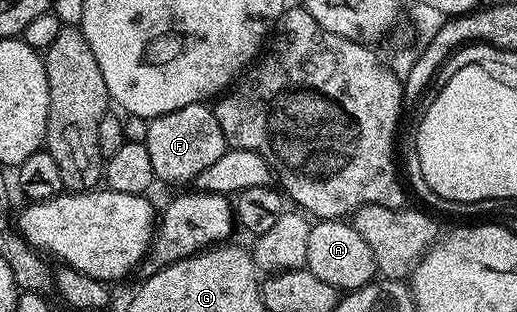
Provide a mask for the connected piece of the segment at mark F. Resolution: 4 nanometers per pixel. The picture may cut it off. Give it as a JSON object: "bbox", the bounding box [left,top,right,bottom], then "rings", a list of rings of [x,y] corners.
{"bbox":[145,103,228,184],"rings":[[[206,103],[184,105],[184,109],[176,109],[151,119],[145,145],[148,157],[152,157],[155,180],[186,184],[203,169],[208,169],[208,165],[214,164],[228,149],[218,119]]]}

